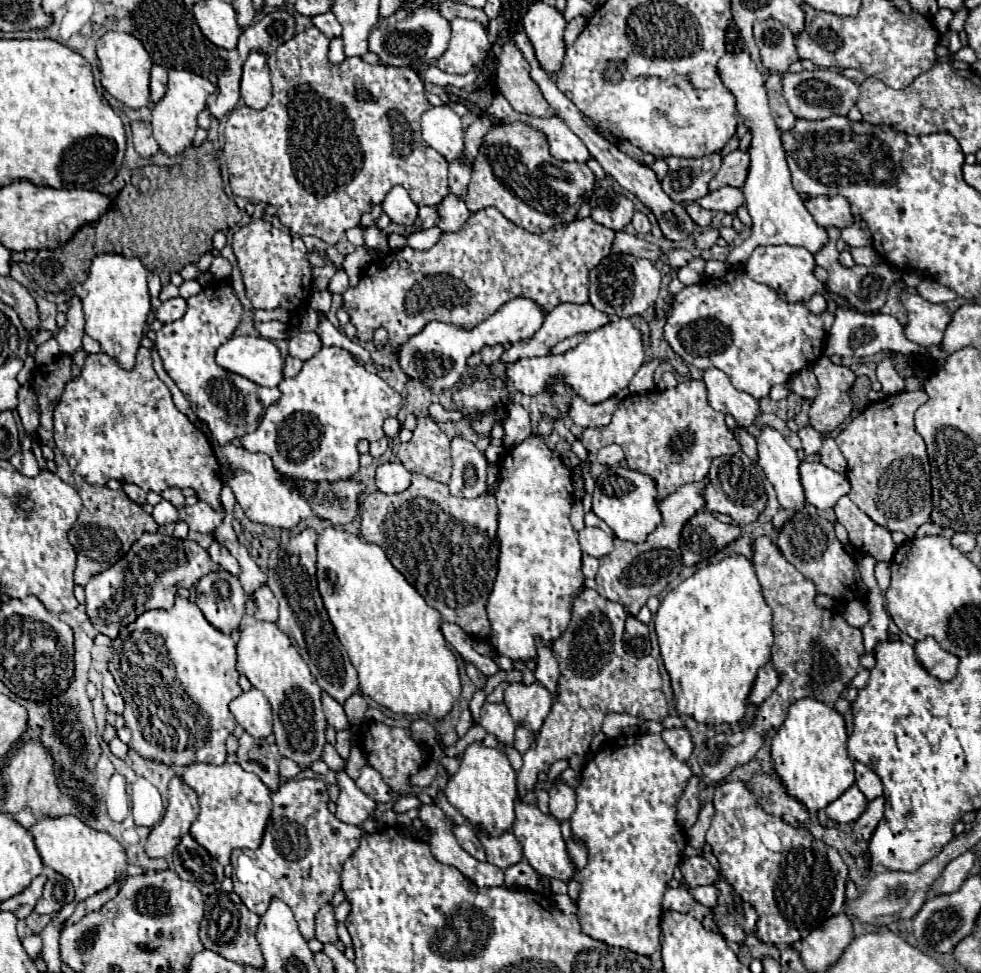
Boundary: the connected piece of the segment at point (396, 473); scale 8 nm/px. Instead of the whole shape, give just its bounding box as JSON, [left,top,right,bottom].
[376,462,410,494]

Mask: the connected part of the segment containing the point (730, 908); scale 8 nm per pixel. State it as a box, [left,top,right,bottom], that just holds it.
[712,878,756,944]

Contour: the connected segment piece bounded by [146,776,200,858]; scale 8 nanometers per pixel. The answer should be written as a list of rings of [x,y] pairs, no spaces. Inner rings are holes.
[[[178,776],[170,780],[168,786],[168,806],[160,824],[156,824],[146,840],[146,854],[150,858],[170,856],[180,838],[188,834],[192,822],[198,818],[196,792],[188,788]]]

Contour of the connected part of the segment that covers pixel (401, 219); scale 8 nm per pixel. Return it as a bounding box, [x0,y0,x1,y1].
[382,186,418,224]

